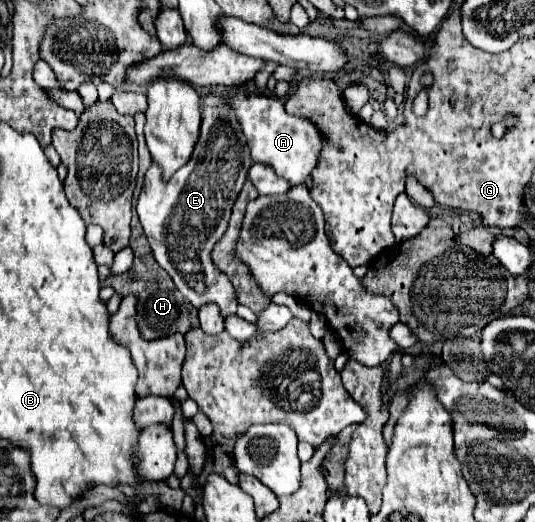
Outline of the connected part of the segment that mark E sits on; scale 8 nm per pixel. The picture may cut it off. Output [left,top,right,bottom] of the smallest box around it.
[136,94,252,318]

